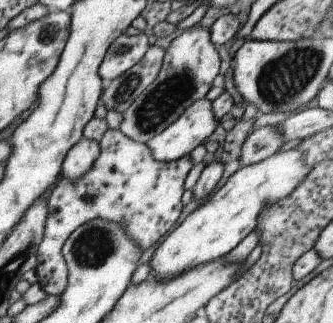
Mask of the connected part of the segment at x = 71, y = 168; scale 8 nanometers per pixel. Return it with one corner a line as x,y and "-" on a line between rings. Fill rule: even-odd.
82,137
68,151
62,160
60,174
64,175
66,179
74,181
74,179
80,179
80,175
86,169
92,167
90,163
94,163
94,159
98,157
98,142
88,141
88,139

